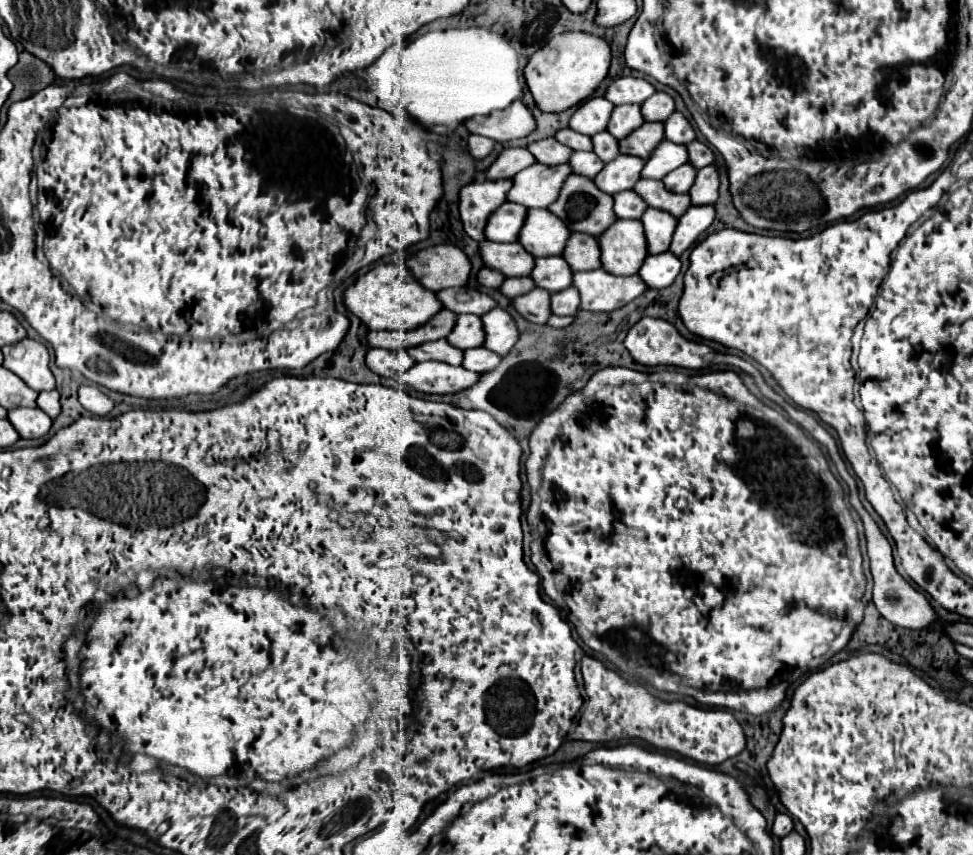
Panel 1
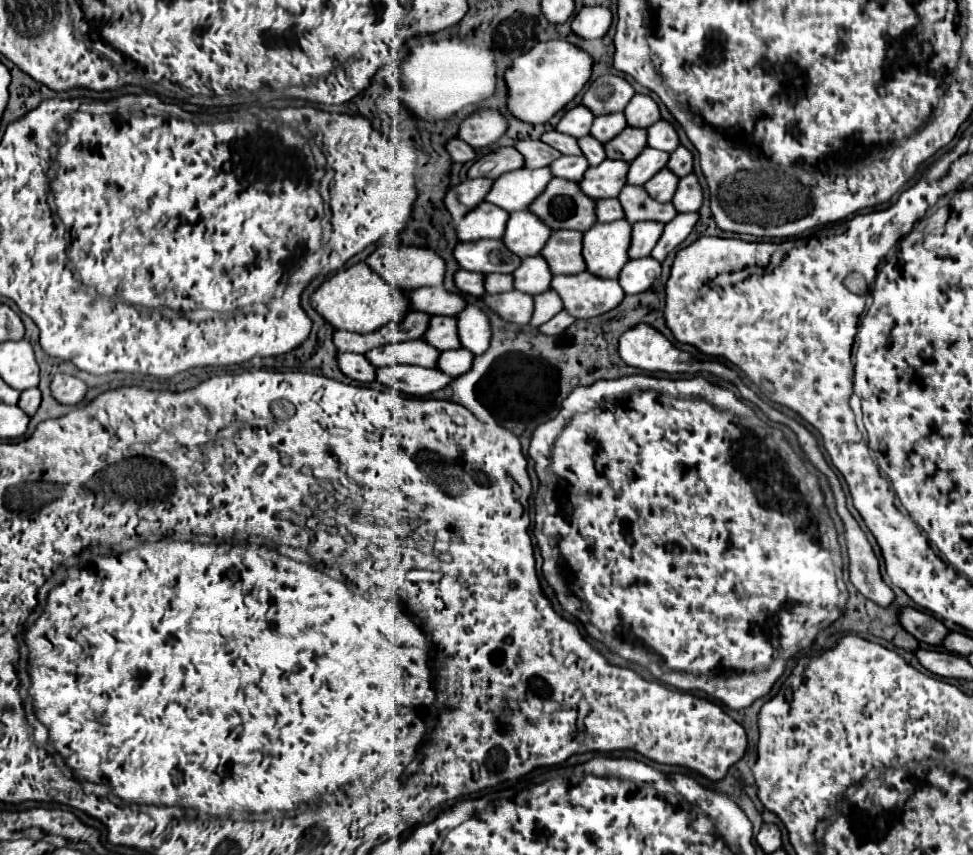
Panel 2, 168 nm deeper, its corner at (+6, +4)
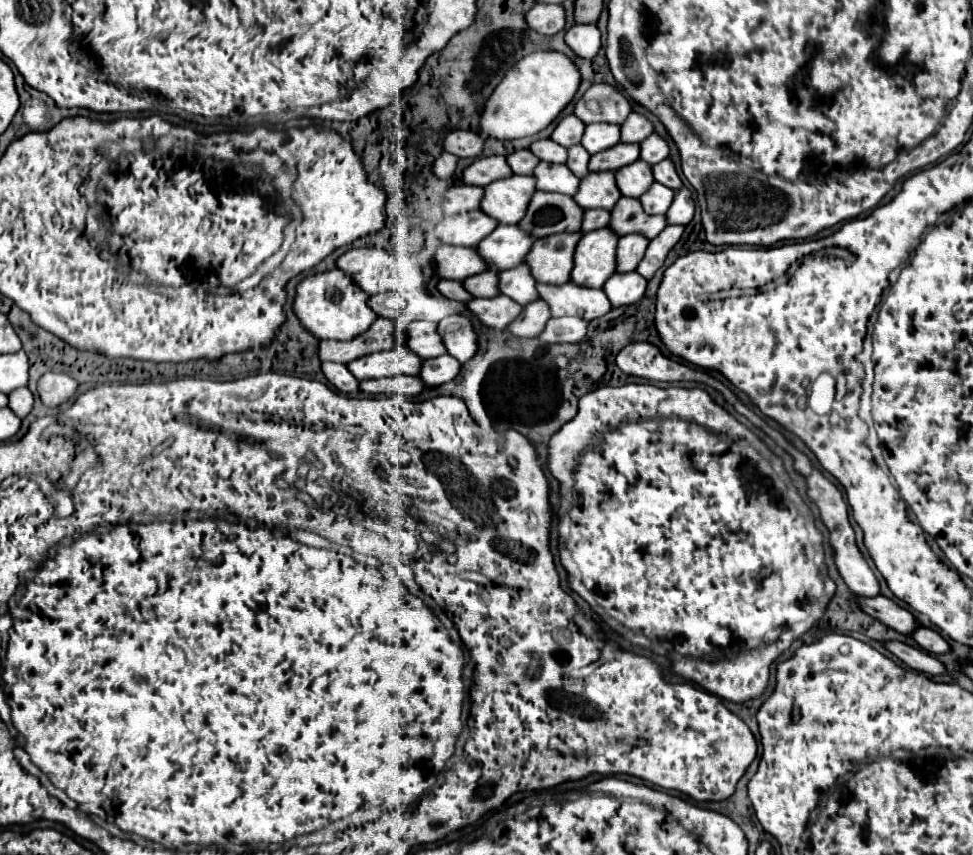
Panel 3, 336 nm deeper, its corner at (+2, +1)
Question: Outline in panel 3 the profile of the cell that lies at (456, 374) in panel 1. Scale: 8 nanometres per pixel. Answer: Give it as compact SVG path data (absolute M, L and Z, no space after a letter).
M395 375L395 377L381 377L381 379L369 379L369 381L361 381L361 391L365 393L373 393L373 395L391 395L391 393L399 393L405 397L415 397L419 393L423 393L427 389L427 385L421 381L421 377L413 377L413 375Z

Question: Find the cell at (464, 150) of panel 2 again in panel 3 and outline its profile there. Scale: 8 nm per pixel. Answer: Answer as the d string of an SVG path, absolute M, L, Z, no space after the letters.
M445 151L445 153L433 163L433 173L435 173L439 179L451 179L451 175L453 175L455 169L457 169L457 163L459 163L459 157Z

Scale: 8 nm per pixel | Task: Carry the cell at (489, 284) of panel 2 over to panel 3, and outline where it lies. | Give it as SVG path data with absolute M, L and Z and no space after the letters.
M485 271L485 273L477 273L469 279L463 281L465 289L469 289L469 293L473 293L473 297L497 297L499 291L499 275L495 271Z

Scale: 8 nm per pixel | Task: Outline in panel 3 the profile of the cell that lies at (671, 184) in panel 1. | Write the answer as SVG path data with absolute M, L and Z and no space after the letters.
M653 183L653 185L641 195L639 201L641 201L641 205L643 205L643 209L645 209L647 213L657 215L657 213L665 213L665 211L671 207L673 197L675 197L675 191L673 191L673 189L665 187L665 185L661 185L661 183Z

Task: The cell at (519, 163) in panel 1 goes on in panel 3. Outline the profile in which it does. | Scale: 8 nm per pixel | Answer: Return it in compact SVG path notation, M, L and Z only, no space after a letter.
M493 155L493 157L481 157L473 165L469 165L463 171L463 183L465 185L481 185L487 187L489 183L497 179L511 177L511 167L505 159L505 155Z

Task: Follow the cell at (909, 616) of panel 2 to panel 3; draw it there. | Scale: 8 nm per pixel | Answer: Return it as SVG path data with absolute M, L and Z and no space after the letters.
M877 595L871 599L859 597L859 601L861 601L861 609L865 609L865 613L869 613L871 617L879 619L881 623L889 625L891 629L895 629L903 635L911 635L919 627L919 621L915 619L915 615L911 611L903 609L901 605L897 605L895 601L891 601L885 595Z

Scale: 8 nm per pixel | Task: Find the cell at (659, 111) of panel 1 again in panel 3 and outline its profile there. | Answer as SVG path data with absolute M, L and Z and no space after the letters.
M631 111L625 123L621 125L621 141L625 143L641 143L651 133L653 133L653 123L645 115L635 111Z

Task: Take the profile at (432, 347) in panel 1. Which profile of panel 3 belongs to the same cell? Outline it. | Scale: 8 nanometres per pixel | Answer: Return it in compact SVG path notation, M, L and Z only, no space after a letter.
M395 347L385 353L369 353L359 357L357 361L349 363L353 375L363 379L377 379L377 377L393 377L393 375L419 375L423 359L415 355L407 347Z

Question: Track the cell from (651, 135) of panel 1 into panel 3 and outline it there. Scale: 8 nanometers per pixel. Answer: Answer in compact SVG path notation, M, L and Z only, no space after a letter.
M617 143L613 149L605 149L591 157L591 171L617 171L639 159L639 143Z

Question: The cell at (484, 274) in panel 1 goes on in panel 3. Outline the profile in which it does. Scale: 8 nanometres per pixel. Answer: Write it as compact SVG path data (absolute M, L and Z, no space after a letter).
M441 279L437 289L447 297L447 299L457 299L457 301L471 301L473 295L463 287L463 281L451 281L451 279Z

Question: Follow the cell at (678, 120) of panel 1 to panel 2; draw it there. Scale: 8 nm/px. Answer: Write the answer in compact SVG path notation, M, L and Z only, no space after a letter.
M659 120L647 130L647 146L655 150L673 152L679 146L679 136L669 122Z

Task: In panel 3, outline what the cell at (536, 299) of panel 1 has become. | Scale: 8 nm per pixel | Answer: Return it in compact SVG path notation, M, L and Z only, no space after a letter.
M497 295L491 299L473 299L467 303L467 307L491 329L507 329L509 323L513 323L525 307L513 301L507 295Z

